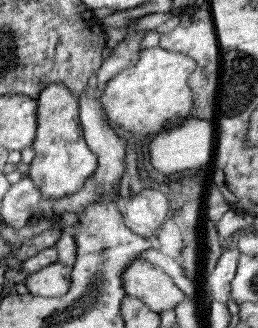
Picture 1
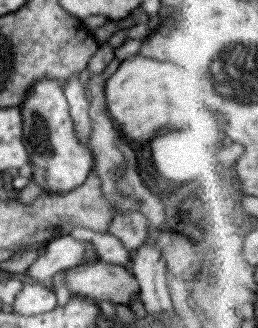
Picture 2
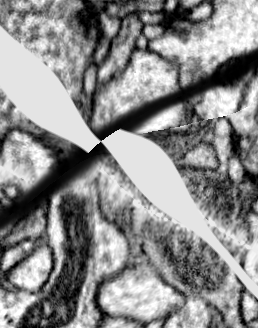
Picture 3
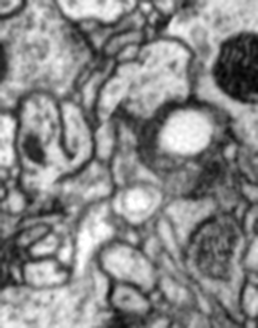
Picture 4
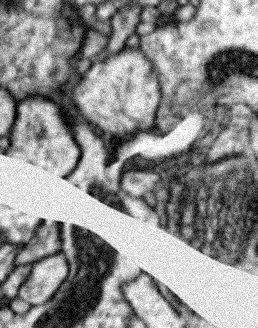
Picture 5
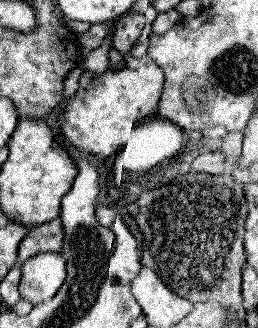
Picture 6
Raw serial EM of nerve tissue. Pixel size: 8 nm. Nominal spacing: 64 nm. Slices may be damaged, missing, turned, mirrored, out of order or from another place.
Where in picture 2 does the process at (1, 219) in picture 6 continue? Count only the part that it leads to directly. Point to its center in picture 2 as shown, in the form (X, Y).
(28, 195)

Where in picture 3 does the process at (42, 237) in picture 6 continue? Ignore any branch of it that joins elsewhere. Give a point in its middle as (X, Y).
(34, 226)

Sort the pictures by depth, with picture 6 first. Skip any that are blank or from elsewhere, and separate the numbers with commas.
6, 5, 3, 1, 4, 2

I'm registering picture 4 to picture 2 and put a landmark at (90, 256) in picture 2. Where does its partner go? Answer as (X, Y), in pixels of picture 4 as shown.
(98, 233)

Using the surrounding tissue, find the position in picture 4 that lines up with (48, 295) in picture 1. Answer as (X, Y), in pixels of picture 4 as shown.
(44, 282)

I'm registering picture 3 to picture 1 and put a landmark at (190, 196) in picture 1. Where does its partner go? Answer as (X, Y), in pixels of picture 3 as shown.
(180, 154)

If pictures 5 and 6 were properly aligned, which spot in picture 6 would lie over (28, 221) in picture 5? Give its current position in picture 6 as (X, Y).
(49, 199)

